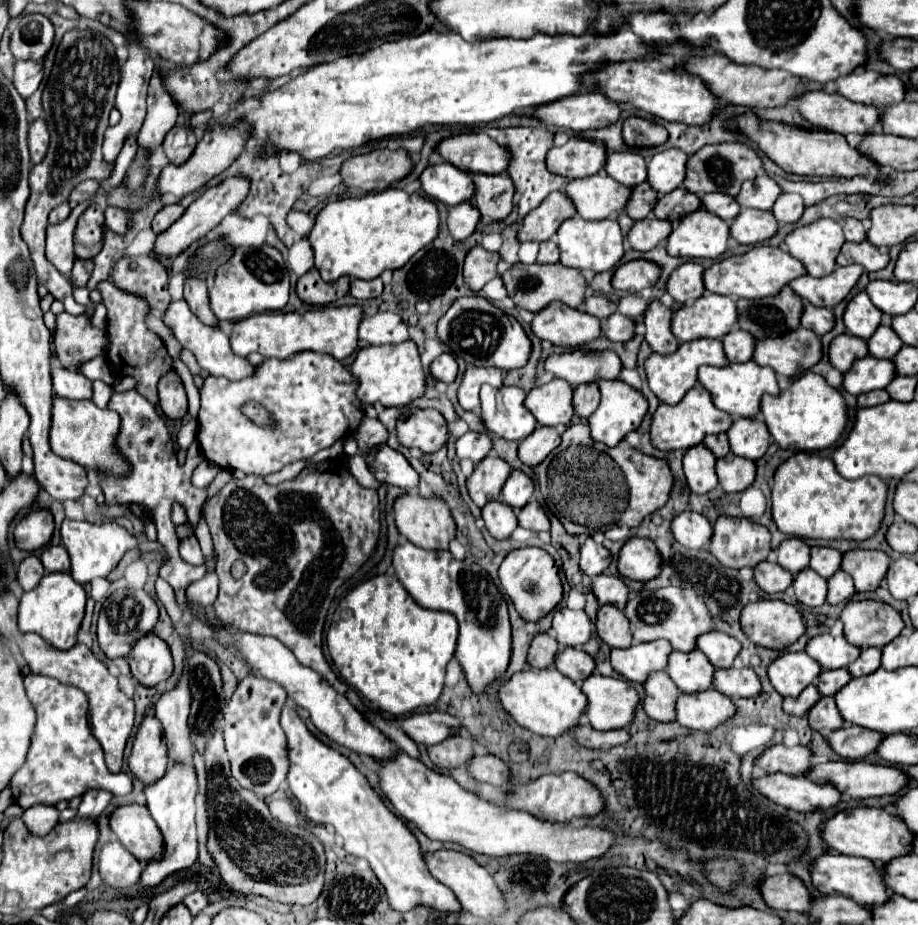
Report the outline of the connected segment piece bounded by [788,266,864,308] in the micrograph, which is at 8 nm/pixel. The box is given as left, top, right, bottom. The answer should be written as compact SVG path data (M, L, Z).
M838 266L826 278L814 278L810 274L804 274L802 278L792 280L788 286L810 304L832 308L842 298L846 298L846 294L858 282L862 272L864 272L862 266Z

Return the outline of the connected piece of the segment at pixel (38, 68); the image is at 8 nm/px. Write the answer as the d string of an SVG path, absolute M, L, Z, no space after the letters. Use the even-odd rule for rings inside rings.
M16 62L14 66L14 86L20 92L22 98L28 98L30 94L34 94L40 86L44 78L44 66L42 62Z

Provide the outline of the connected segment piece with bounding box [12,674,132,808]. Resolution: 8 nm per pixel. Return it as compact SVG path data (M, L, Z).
M28 674L24 678L24 688L28 700L36 708L38 722L26 764L12 776L12 792L22 808L36 804L54 806L60 800L82 796L94 788L108 790L116 796L132 790L132 780L126 774L110 774L104 764L102 746L94 740L88 728L88 698L84 692L40 674Z

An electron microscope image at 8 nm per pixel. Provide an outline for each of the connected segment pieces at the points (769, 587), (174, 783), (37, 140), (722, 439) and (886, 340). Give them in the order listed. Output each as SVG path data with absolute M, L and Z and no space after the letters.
M771 550L767 560L769 562L760 562L754 566L754 580L758 584L758 588L766 594L776 594L776 592L784 592L790 584L792 584L792 574L786 572L782 566L778 564L770 564L777 562L777 554L775 550Z
M172 764L168 772L156 780L154 784L144 788L146 794L146 806L158 824L162 838L164 838L164 854L160 858L150 860L144 866L144 872L140 876L140 888L154 888L158 886L166 876L180 872L184 868L190 868L198 858L198 844L196 844L196 772L194 766L186 764Z
M42 118L34 120L28 130L28 148L30 148L32 164L40 164L46 158L48 142L50 142L50 134L48 134L46 122Z
M718 434L718 436L706 436L704 440L704 446L716 456L716 458L722 458L730 452L730 446L728 446L728 440L724 434Z
M880 326L868 340L868 352L874 358L892 358L898 348L902 348L902 342L898 340L898 336L894 336L894 330L888 326Z

